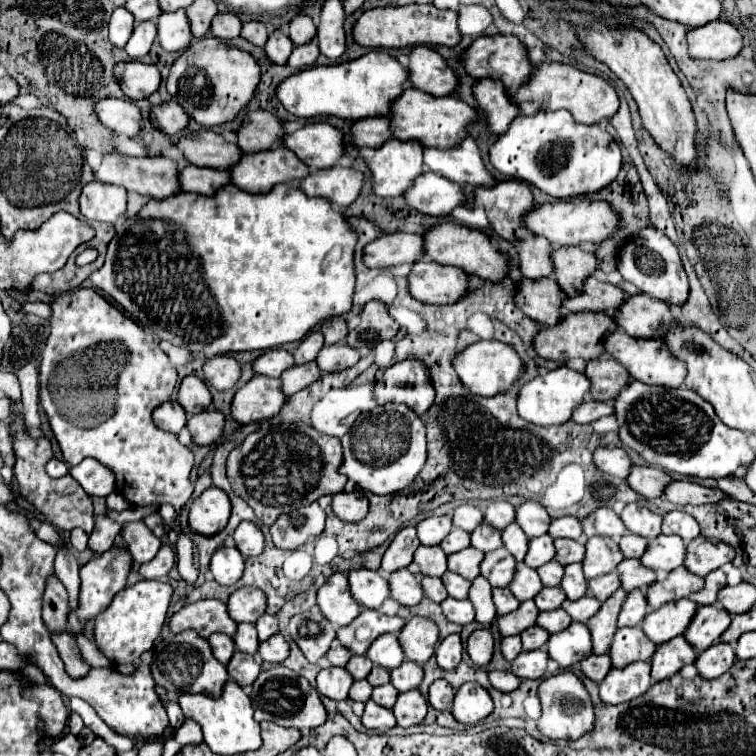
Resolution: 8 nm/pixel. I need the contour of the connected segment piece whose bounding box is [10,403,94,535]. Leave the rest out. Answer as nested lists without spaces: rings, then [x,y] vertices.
[[[16,403],[14,407],[16,407],[16,419],[10,423],[10,429],[12,429],[12,435],[14,435],[14,451],[16,451],[14,475],[18,479],[20,495],[40,515],[44,515],[48,521],[52,521],[52,525],[56,525],[58,529],[72,531],[74,527],[80,527],[80,529],[84,529],[90,535],[92,529],[94,529],[94,507],[92,507],[90,495],[86,495],[86,491],[82,491],[82,487],[78,487],[78,481],[72,479],[72,475],[64,475],[60,479],[52,479],[46,473],[46,463],[54,457],[52,445],[44,437],[32,439],[24,431],[24,419],[22,419],[22,413],[20,413],[20,403]]]

